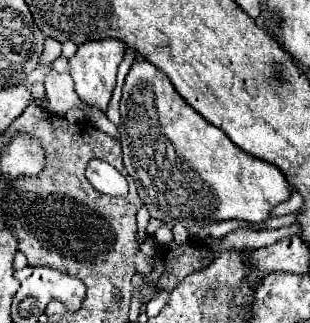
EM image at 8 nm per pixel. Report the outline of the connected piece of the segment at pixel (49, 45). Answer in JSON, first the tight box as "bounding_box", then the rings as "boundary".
{"bounding_box":[40,38,61,65],"boundary":[[[45,38],[40,64],[50,65],[61,56],[61,44],[57,40]]]}

